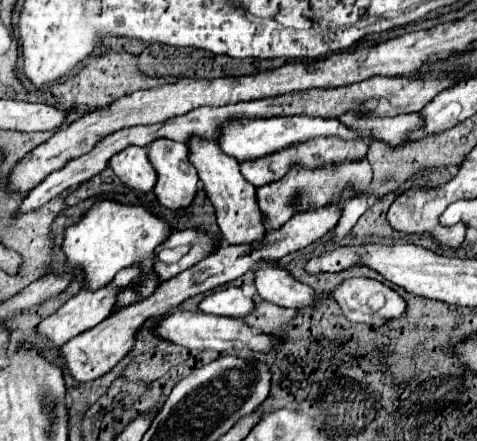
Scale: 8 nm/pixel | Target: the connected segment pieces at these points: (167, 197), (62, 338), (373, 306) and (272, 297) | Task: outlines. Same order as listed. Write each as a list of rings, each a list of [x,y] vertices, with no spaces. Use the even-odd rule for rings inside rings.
[[[156,139],[150,143],[148,159],[158,175],[154,193],[168,209],[188,207],[196,195],[198,173],[188,153],[188,145],[172,139]]]
[[[104,287],[104,291],[80,291],[54,315],[38,323],[36,333],[46,335],[54,347],[62,347],[76,335],[110,317],[112,303],[116,303],[116,291],[112,291],[112,287]]]
[[[346,279],[334,291],[334,299],[350,321],[372,327],[384,325],[388,319],[402,319],[406,311],[406,301],[376,279]]]
[[[262,259],[254,267],[254,275],[254,285],[264,301],[294,309],[308,307],[314,303],[314,291],[294,279],[292,273],[286,271],[278,261]]]

